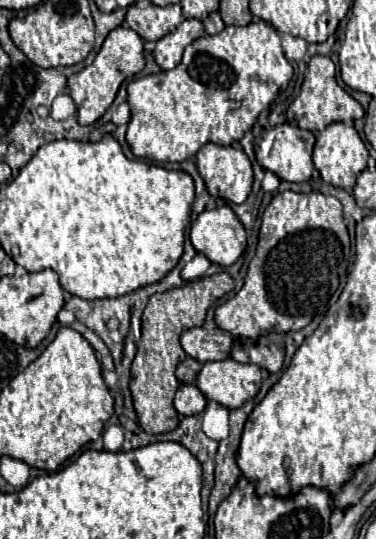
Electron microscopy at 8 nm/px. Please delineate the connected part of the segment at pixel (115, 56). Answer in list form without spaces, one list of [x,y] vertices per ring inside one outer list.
[[[128,26],[114,28],[106,36],[96,60],[90,66],[86,66],[82,72],[76,72],[68,78],[68,92],[70,92],[72,100],[76,102],[78,122],[80,124],[94,124],[114,102],[114,96],[116,96],[120,84],[126,78],[138,74],[142,68],[144,68],[142,38]]]

